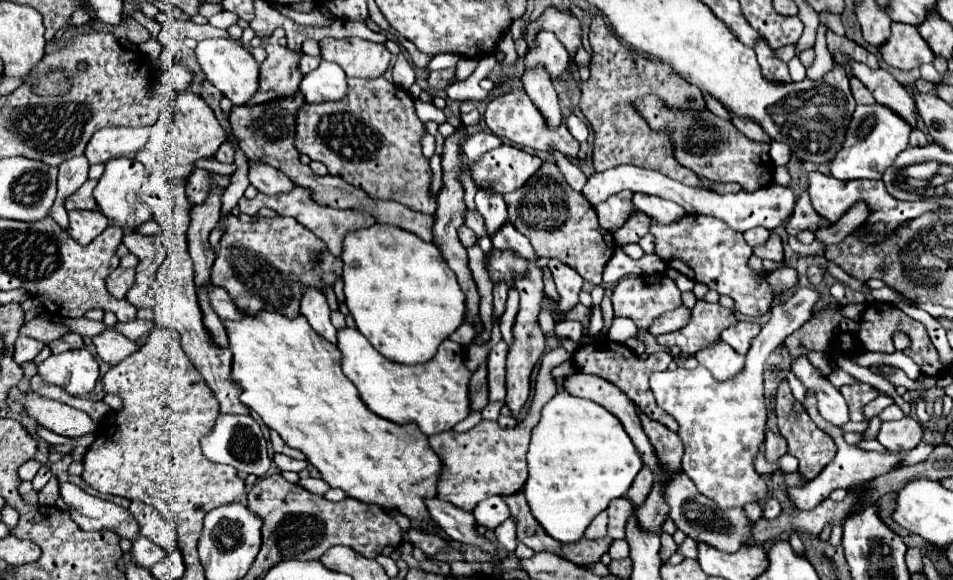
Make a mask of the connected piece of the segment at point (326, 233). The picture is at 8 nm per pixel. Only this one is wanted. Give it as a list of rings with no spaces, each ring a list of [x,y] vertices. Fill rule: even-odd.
[[[297,186],[291,194],[279,194],[279,196],[265,196],[265,194],[257,194],[255,200],[239,200],[239,210],[243,214],[249,214],[249,216],[255,216],[261,208],[271,208],[275,210],[279,216],[291,216],[295,218],[299,224],[303,224],[307,230],[311,230],[315,236],[319,236],[327,246],[329,250],[339,256],[343,254],[343,236],[347,236],[347,232],[355,232],[355,230],[361,230],[361,228],[369,228],[373,218],[371,216],[365,216],[357,210],[337,210],[337,208],[329,208],[329,206],[319,206],[311,200],[311,194],[307,188],[301,188]]]

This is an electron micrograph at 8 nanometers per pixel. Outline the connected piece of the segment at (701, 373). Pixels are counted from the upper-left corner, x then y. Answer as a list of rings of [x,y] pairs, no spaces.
[[[797,288],[787,302],[775,304],[769,324],[761,328],[759,336],[751,342],[745,370],[731,382],[717,382],[703,366],[697,366],[695,370],[665,370],[651,376],[651,390],[657,404],[679,422],[679,438],[685,444],[683,472],[695,482],[703,496],[711,498],[721,508],[745,506],[767,498],[767,484],[753,468],[753,458],[763,444],[767,424],[763,364],[789,334],[813,316],[819,298],[821,294],[815,288]]]

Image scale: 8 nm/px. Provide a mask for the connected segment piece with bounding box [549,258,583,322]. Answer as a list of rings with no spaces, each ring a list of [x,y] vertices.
[[[551,260],[549,262],[549,268],[553,272],[553,280],[557,284],[557,292],[559,292],[559,302],[557,302],[557,316],[555,316],[555,322],[561,322],[565,312],[569,312],[571,308],[575,308],[577,304],[577,296],[579,296],[579,290],[583,286],[583,278],[567,264],[559,262],[559,260]]]

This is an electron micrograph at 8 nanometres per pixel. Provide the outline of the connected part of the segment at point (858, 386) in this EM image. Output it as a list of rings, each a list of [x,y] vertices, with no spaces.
[[[853,382],[853,384],[843,386],[841,394],[843,394],[843,398],[845,398],[847,404],[849,404],[851,420],[855,420],[855,422],[869,420],[869,418],[865,418],[863,408],[865,408],[865,404],[869,404],[871,400],[875,400],[875,398],[879,396],[879,390],[877,390],[875,386],[863,384],[863,382]]]

